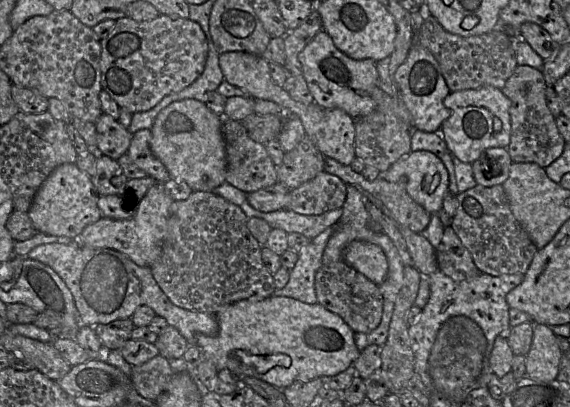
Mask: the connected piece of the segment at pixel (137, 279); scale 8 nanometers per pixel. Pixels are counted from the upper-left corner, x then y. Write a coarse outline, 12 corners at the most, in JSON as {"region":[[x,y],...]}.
{"region":[[77,240],[28,258],[70,290],[81,326],[153,309],[190,345],[215,314],[174,305],[125,254]]}

